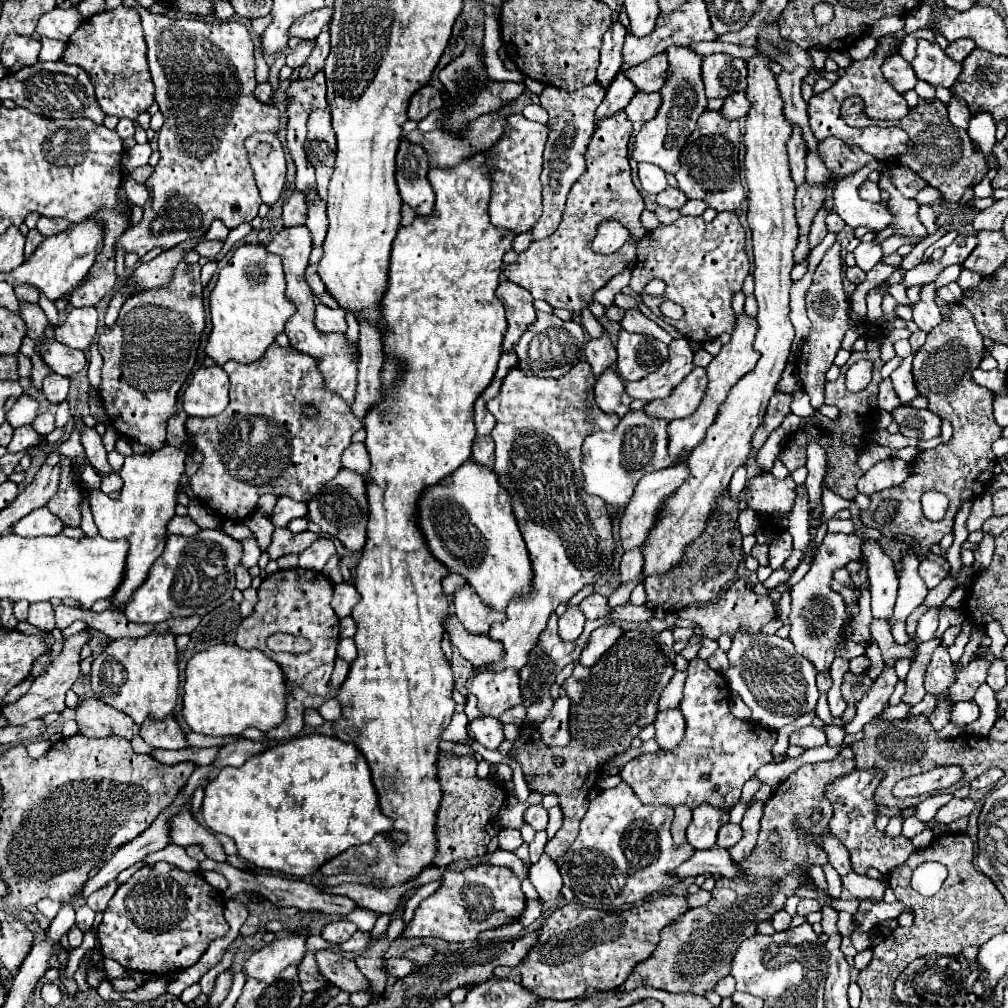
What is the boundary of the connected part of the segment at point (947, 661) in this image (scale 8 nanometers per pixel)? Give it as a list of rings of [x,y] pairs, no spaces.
[[[942,645],[934,651],[932,661],[928,665],[926,671],[926,691],[928,693],[942,693],[948,685],[952,685],[954,681],[954,663],[948,655],[948,649],[944,649]]]

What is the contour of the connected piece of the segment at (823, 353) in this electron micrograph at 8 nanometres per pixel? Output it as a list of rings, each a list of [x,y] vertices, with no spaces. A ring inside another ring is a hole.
[[[836,241],[824,255],[824,259],[818,263],[812,279],[812,287],[806,293],[806,311],[808,319],[812,321],[810,335],[806,343],[800,349],[800,363],[798,363],[798,375],[802,379],[804,391],[810,395],[810,405],[820,407],[824,405],[824,385],[826,385],[826,371],[834,363],[834,357],[840,349],[840,343],[844,339],[844,333],[848,331],[850,321],[850,305],[848,297],[842,287],[842,243]]]

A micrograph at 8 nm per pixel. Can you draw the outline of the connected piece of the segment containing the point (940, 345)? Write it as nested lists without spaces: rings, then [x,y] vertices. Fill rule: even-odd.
[[[948,305],[948,317],[942,319],[940,325],[936,325],[928,337],[922,349],[916,351],[914,357],[914,381],[916,389],[922,397],[928,399],[928,409],[936,413],[942,419],[948,419],[954,427],[954,435],[946,445],[938,445],[936,448],[920,452],[912,461],[912,475],[894,489],[886,489],[882,493],[874,493],[870,499],[870,507],[860,511],[862,523],[868,527],[878,529],[884,537],[878,541],[882,549],[892,557],[896,571],[900,571],[900,551],[906,549],[910,553],[922,555],[930,551],[934,543],[940,543],[940,539],[952,531],[954,515],[960,509],[960,503],[966,499],[976,499],[984,493],[988,481],[994,477],[994,465],[996,455],[992,453],[992,443],[1000,439],[1002,427],[994,421],[992,415],[992,401],[994,393],[980,387],[972,379],[972,371],[980,367],[980,361],[984,359],[984,337],[978,333],[972,315],[964,305]],[[924,491],[940,491],[948,497],[948,509],[942,521],[930,521],[922,513],[920,497]],[[884,501],[896,501],[898,509],[896,515],[890,519],[890,523],[880,525],[874,519],[874,513],[880,503]],[[904,533],[912,541],[918,543],[918,549],[910,543],[894,541],[894,535]]]

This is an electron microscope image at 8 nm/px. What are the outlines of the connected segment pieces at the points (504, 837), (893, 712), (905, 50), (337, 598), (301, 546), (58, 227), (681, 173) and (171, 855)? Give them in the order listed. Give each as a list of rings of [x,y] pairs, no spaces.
[[[500,829],[498,843],[500,843],[500,849],[504,849],[504,851],[516,851],[524,841],[522,841],[518,829]]]
[[[900,702],[896,706],[887,706],[880,714],[880,718],[886,720],[903,719],[909,712],[911,706]]]
[[[920,29],[907,35],[902,41],[901,48],[899,48],[899,53],[909,63],[911,63],[915,57],[917,40],[919,38],[928,39],[928,41],[934,41],[934,35],[932,35],[932,30],[930,29]]]
[[[338,583],[334,585],[334,597],[332,597],[332,609],[342,619],[348,617],[354,609],[354,605],[360,601],[360,593],[352,583]]]
[[[274,529],[272,533],[272,543],[266,549],[270,559],[278,559],[288,553],[302,553],[312,545],[312,541],[318,539],[316,533],[312,531],[302,531],[302,533],[292,533],[290,529]]]
[[[40,217],[38,219],[38,225],[36,229],[44,235],[44,237],[50,237],[50,235],[56,235],[64,229],[68,229],[70,221],[64,221],[64,219],[54,219],[54,217]]]
[[[706,111],[692,135],[688,137],[680,153],[680,169],[676,173],[678,187],[688,199],[700,199],[716,211],[738,211],[744,201],[744,189],[740,185],[740,127],[738,121],[726,121],[718,111]]]
[[[168,845],[168,849],[162,849],[162,851],[156,851],[156,853],[150,853],[148,857],[144,857],[144,865],[154,865],[158,861],[168,861],[170,865],[174,867],[180,867],[184,871],[190,871],[190,873],[198,873],[202,875],[202,869],[200,869],[200,863],[196,863],[192,857],[186,855],[186,851],[178,845]]]

